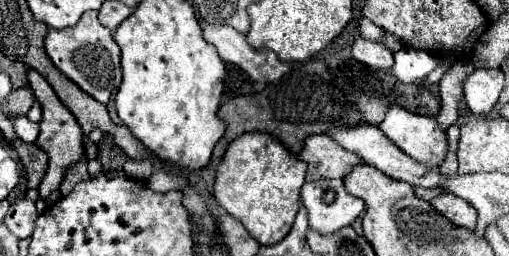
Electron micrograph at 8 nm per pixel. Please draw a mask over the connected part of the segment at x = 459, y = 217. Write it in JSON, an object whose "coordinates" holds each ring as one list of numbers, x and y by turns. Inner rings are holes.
{"coordinates":[[440,194,438,198,432,200,432,206,446,216,448,220,452,220,458,226,464,228,474,228,476,226,476,210,472,210,472,206,468,206,468,202,456,198,456,194]]}

